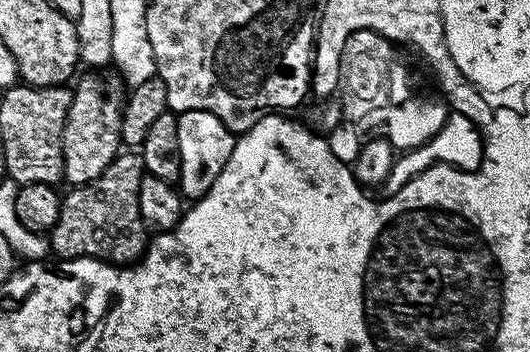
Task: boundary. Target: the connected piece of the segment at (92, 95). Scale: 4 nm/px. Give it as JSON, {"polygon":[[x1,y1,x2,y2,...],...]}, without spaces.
{"polygon":[[91,74,95,76,78,77,79,89,76,87,73,92,73,99,69,106,69,114,67,121,63,127,63,180,71,186,80,184,88,184,93,182,93,178,97,178,109,167,119,155,121,151,122,140,122,116,125,105,124,93,119,93,119,88,115,84,111,84,107,88,107,84,102,80,102,75]]}

